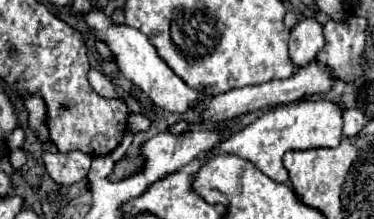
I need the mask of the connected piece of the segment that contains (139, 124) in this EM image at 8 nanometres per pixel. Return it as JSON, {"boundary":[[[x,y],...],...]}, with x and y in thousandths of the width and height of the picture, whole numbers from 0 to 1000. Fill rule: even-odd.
{"boundary":[[[348,511],[342,521],[342,594],[353,612],[369,612],[369,603],[390,603],[401,584],[401,548],[385,530],[385,521],[364,521],[364,511]]]}

